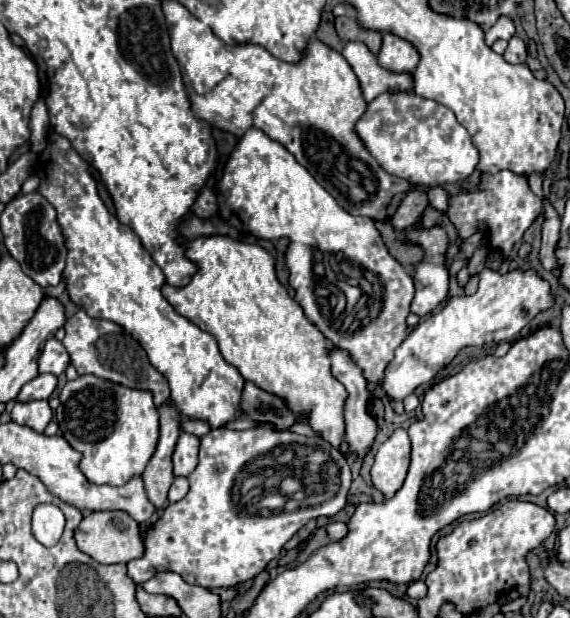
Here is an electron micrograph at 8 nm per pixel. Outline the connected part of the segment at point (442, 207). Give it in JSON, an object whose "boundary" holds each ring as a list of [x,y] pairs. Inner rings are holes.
{"boundary":[[[432,188],[432,190],[428,192],[428,196],[430,196],[430,204],[434,204],[440,214],[446,214],[446,208],[448,208],[448,202],[446,202],[446,200],[448,200],[448,194],[446,194],[442,188]]]}

